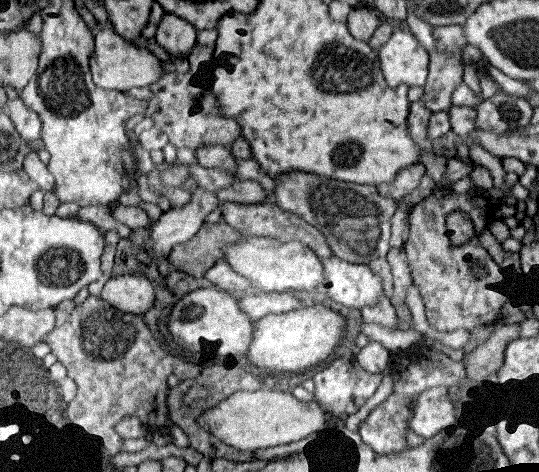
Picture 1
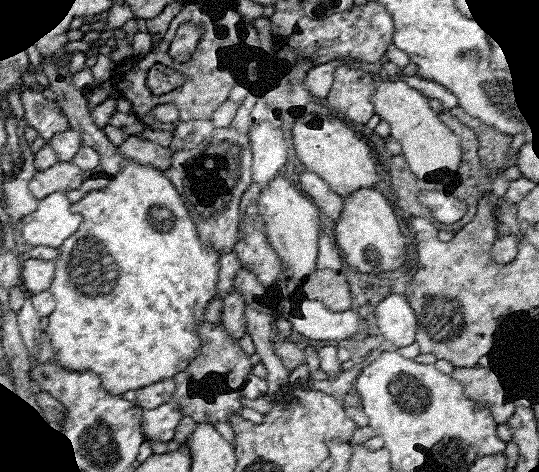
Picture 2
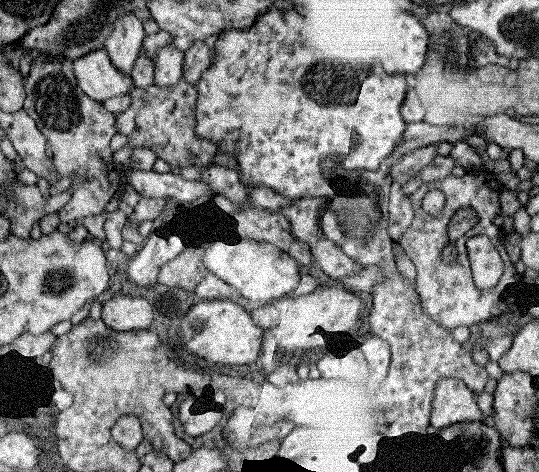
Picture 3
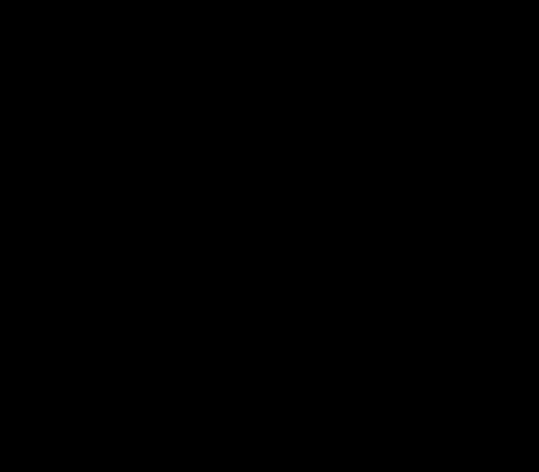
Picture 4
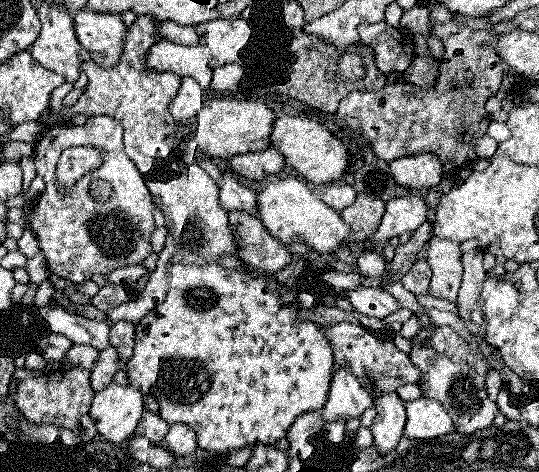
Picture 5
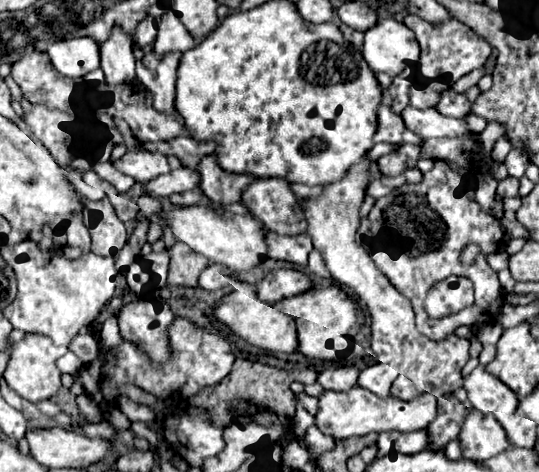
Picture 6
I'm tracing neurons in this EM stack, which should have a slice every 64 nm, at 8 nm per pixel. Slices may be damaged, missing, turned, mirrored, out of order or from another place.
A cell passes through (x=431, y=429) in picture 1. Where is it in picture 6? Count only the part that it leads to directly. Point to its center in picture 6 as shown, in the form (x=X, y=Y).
(x=482, y=437)

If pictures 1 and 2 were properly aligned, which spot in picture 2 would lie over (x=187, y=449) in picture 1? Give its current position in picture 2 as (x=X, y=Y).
(x=493, y=189)

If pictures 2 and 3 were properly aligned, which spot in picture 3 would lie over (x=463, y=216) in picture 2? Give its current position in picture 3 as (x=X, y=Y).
(x=176, y=422)

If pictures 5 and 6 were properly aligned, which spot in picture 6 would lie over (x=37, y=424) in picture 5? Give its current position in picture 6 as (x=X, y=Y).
(x=464, y=26)

